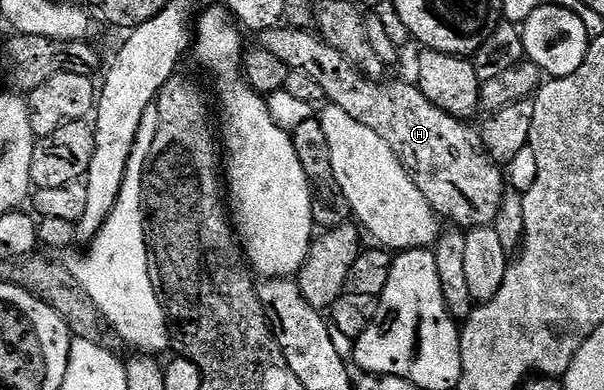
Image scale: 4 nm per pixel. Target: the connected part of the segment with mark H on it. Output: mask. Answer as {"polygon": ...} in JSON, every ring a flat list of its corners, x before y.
{"polygon":[[291,26,271,28,259,33,258,44,281,59,289,70,314,78,325,90,327,103,331,107,346,110,350,118,358,118,362,126,370,126,370,130,374,130,374,134,378,134,378,138,382,138,382,142,386,142,386,146,398,154,402,166,406,166,410,178,414,178,414,186,426,194,426,202,430,202,437,216,445,221,452,220,448,222,461,230,495,225,504,201,506,172,497,161,490,159,479,131,475,127,471,128,473,125,469,121,454,118,446,114,446,110,438,110,438,106,434,106,434,102,430,102,430,98,426,98,426,94,422,94,415,83,384,84,380,80,370,79,315,31]]}

